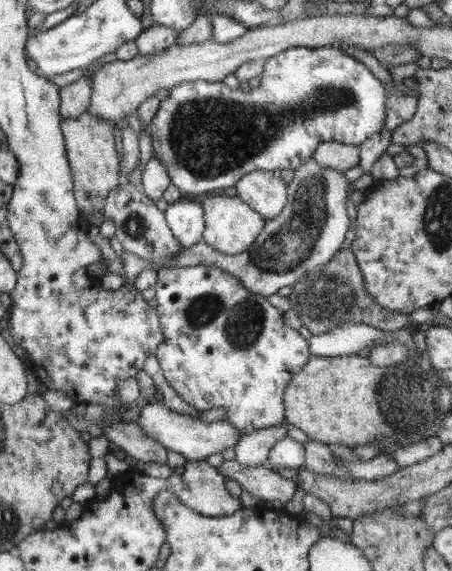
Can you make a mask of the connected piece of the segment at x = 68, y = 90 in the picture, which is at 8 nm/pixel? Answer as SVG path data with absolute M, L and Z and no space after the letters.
M85 77L61 87L61 118L76 118L84 114L89 109L91 94L91 83Z

